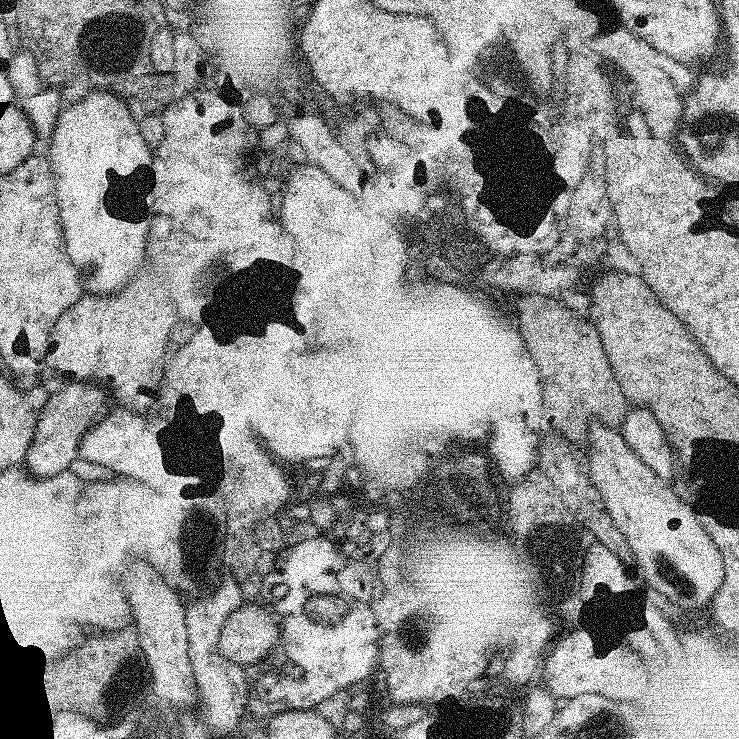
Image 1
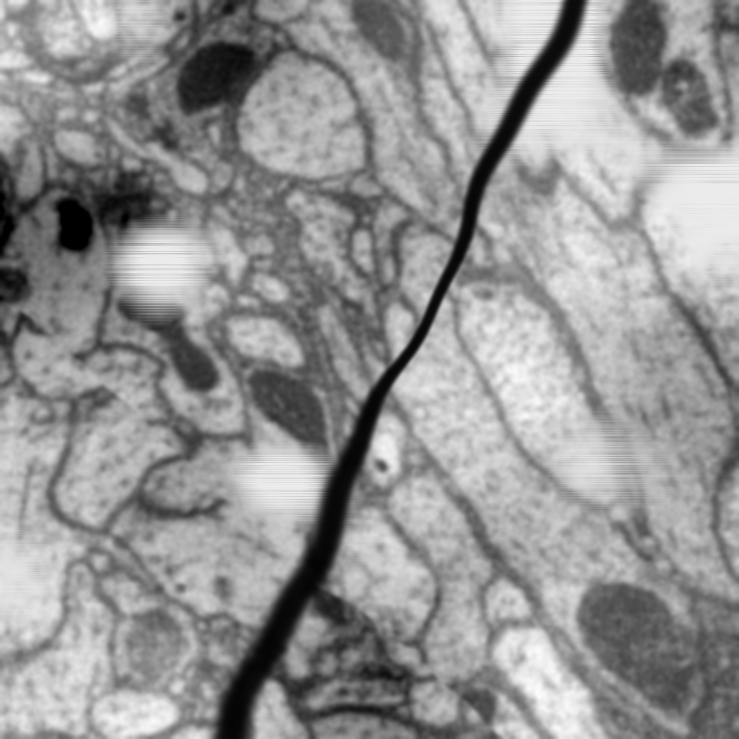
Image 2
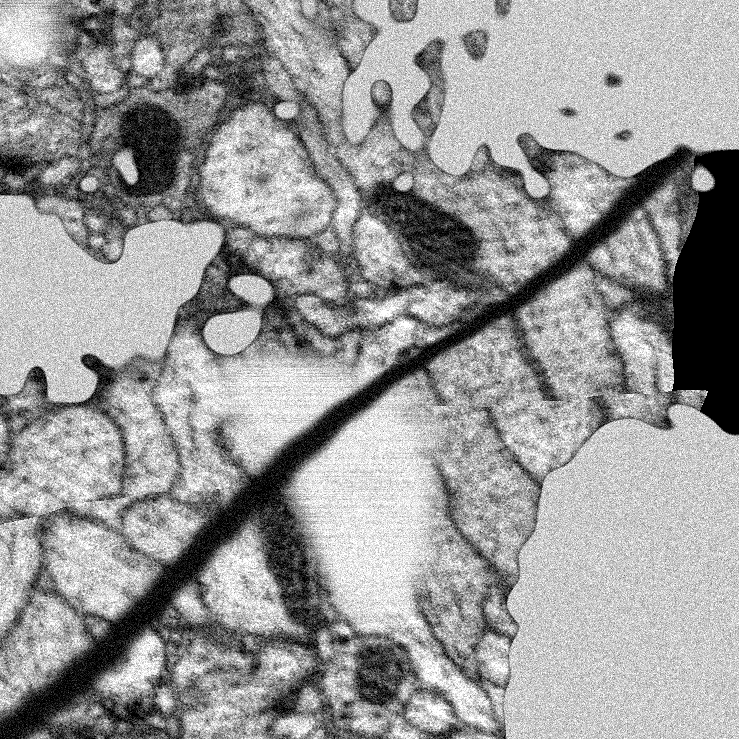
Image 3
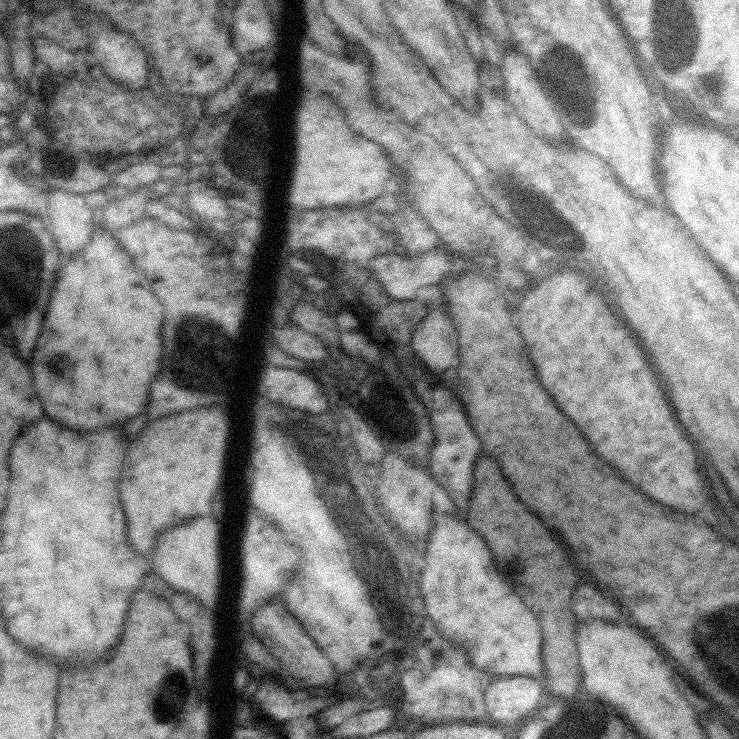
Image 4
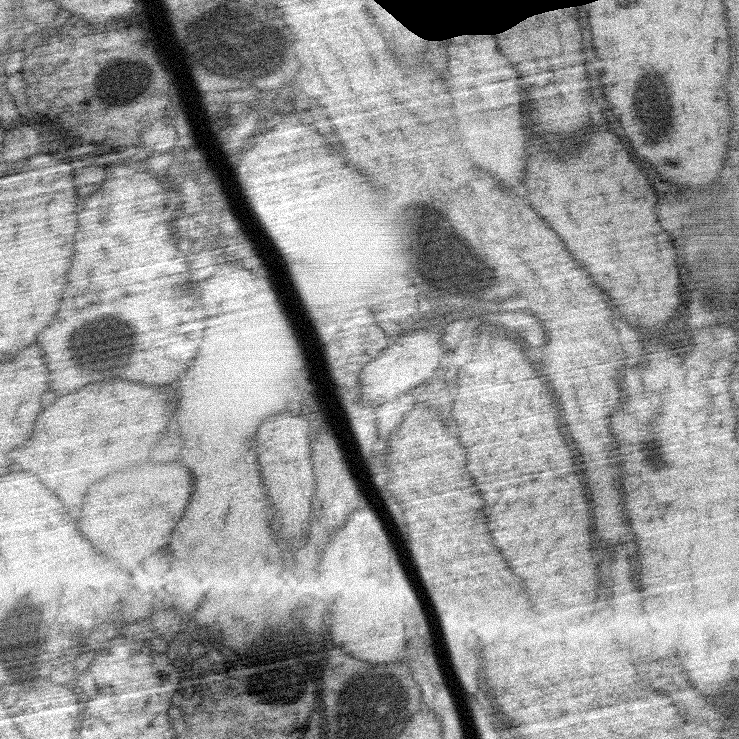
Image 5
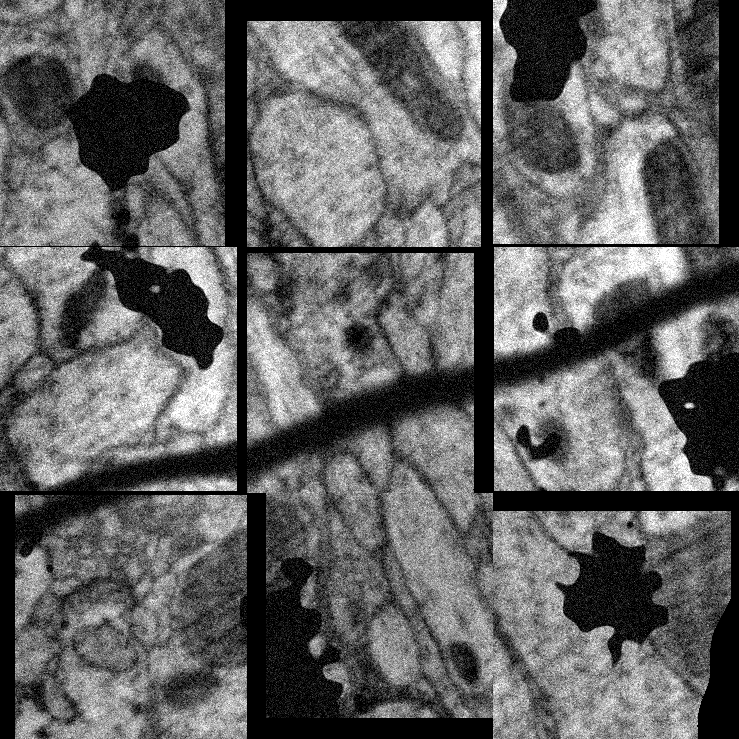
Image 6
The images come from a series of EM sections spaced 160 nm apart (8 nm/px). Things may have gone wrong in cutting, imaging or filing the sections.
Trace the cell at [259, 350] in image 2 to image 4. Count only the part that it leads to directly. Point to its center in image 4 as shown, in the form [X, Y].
[294, 390]

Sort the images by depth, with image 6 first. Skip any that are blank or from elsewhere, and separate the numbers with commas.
6, 1, 5, 3, 4, 2

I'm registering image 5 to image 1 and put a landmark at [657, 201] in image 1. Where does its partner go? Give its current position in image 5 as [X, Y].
[509, 390]

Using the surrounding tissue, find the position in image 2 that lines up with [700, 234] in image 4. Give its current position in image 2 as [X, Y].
[648, 223]

